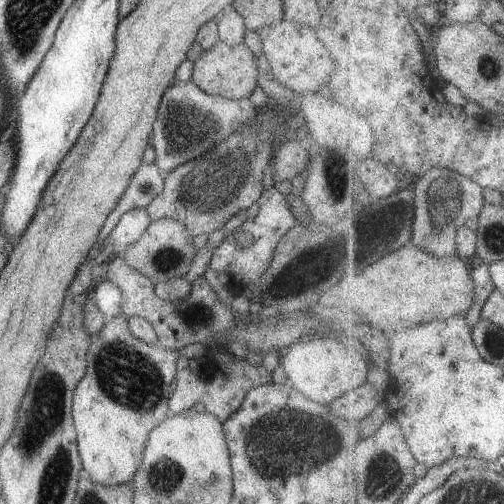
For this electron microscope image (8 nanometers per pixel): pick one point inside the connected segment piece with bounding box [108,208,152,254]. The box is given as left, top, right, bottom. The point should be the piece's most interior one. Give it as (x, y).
(130, 225)

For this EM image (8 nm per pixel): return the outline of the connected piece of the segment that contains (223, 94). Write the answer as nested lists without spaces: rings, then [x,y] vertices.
[[[218,41],[210,50],[193,62],[193,74],[190,82],[193,82],[197,89],[210,96],[217,96],[223,99],[236,100],[249,97],[257,85],[256,60],[250,50],[241,45],[227,45]]]

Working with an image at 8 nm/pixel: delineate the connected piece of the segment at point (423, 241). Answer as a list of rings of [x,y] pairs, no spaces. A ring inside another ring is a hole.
[[[434,169],[415,184],[416,220],[414,234],[411,239],[413,246],[427,250],[433,255],[452,258],[457,253],[457,234],[465,222],[480,218],[486,203],[483,200],[483,188],[467,176],[448,169]]]

